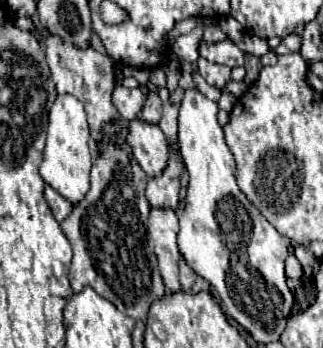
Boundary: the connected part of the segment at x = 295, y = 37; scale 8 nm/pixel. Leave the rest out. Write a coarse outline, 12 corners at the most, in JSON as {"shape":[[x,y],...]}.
{"shape":[[289,34],[272,51],[275,54],[297,52],[303,38]]}

